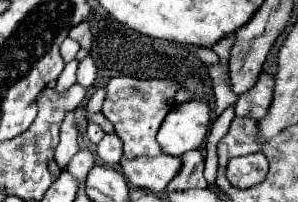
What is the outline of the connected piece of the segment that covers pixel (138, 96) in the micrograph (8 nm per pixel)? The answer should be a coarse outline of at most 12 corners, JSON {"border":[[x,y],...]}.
{"border":[[115,76],[105,118],[123,152],[159,156],[155,134],[175,106],[173,78]]}

